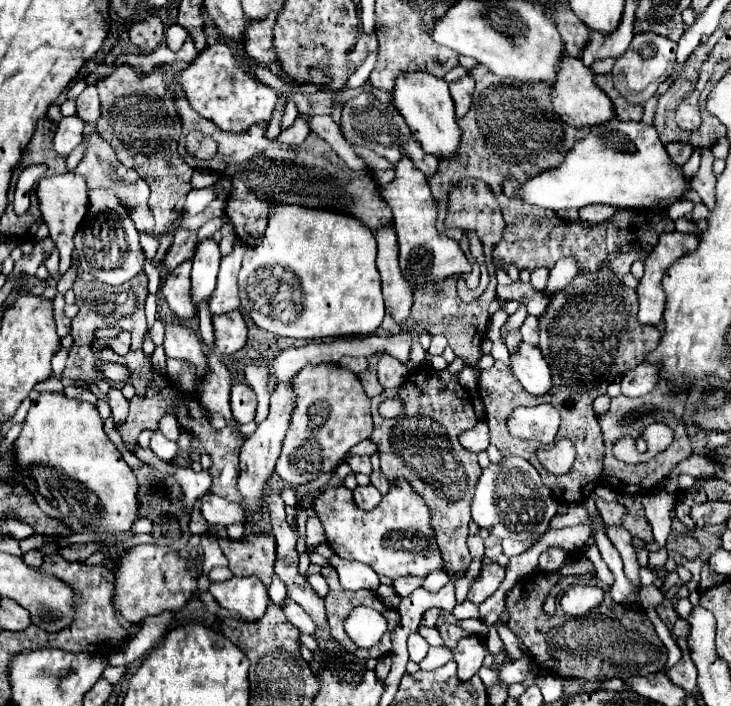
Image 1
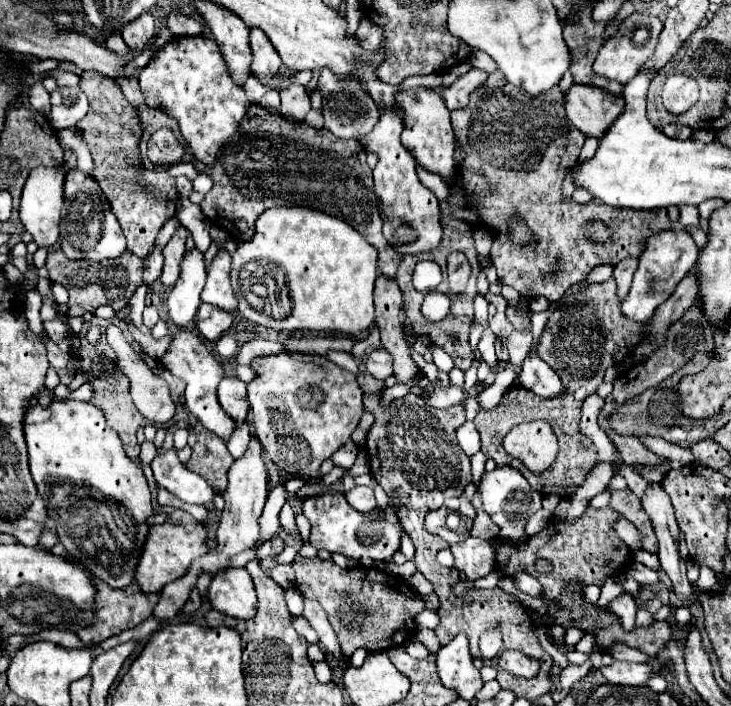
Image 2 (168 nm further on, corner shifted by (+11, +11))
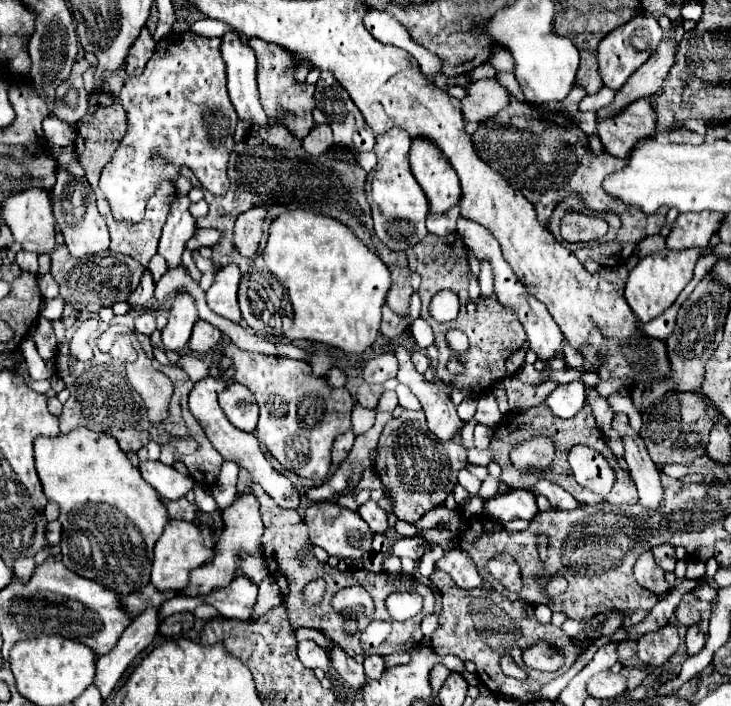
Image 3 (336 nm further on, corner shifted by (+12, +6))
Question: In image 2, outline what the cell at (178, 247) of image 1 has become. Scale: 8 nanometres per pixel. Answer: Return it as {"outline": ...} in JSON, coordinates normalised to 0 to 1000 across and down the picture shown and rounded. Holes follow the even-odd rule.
{"outline":[[[209,353],[209,358],[198,367],[198,384],[196,384],[196,401],[201,407],[209,407],[209,401],[220,392],[220,378],[223,378],[223,361]]]}

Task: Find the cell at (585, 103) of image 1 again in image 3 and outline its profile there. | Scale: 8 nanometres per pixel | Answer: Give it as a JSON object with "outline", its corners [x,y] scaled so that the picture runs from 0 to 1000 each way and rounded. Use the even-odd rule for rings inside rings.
{"outline":[[[870,142],[834,167],[815,173],[826,212],[843,224],[859,224],[862,212],[881,195],[895,195],[897,161],[886,142]]]}

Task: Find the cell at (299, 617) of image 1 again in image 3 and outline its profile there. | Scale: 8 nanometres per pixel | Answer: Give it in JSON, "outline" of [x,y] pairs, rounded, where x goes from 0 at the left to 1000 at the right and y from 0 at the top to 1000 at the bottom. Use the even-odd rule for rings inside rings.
{"outline":[[[430,907],[408,909],[408,932],[419,946],[440,946],[440,949],[451,946],[449,924],[440,915],[435,915]]]}

